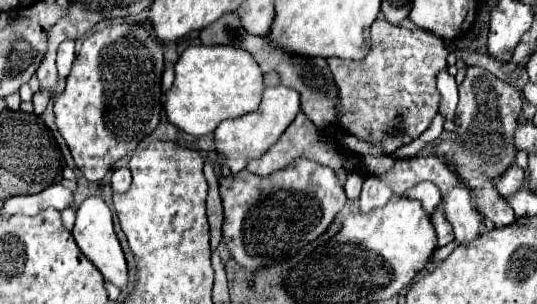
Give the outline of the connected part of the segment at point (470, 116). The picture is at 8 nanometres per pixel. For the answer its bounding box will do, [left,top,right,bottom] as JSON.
[433,66,521,228]

